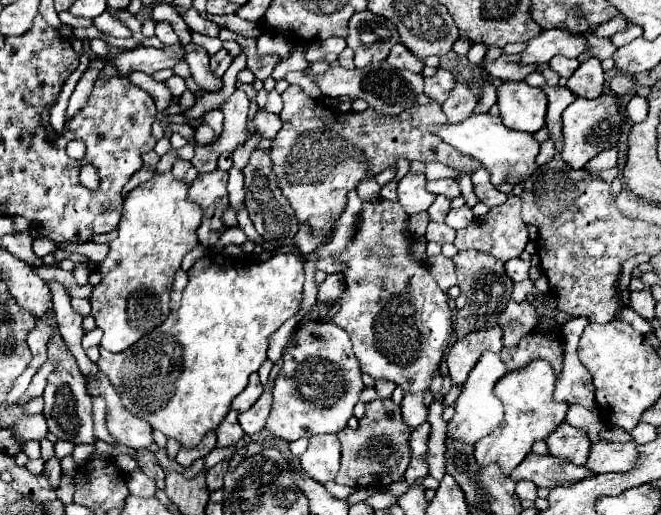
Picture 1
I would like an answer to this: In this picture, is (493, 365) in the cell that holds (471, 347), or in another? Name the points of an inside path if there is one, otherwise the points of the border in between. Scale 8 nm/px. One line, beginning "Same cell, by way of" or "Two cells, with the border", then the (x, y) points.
Two cells, with the border (461, 387), (464, 386), (469, 372), (472, 371), (484, 351), (490, 350), (499, 353)

